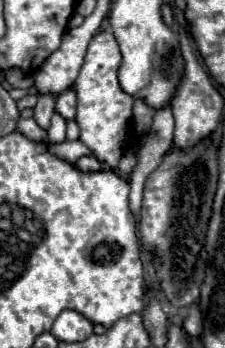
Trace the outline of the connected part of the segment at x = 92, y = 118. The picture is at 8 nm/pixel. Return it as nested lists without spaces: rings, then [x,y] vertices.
[[[100,31],[92,37],[88,53],[80,75],[74,83],[78,95],[78,113],[76,123],[80,127],[80,141],[94,153],[94,157],[106,163],[110,169],[118,167],[120,157],[134,147],[132,141],[138,139],[138,133],[132,129],[132,105],[134,97],[124,93],[118,83],[118,67],[122,63],[122,53],[112,33]]]

